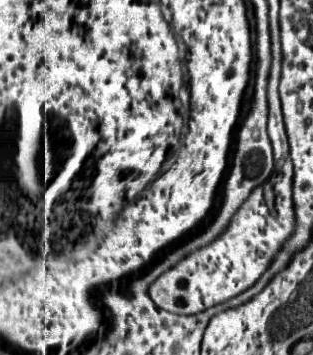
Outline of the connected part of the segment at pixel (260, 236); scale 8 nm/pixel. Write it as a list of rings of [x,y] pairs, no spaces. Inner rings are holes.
[[[269,69],[267,135],[273,147],[273,161],[275,161],[275,171],[269,177],[273,189],[273,213],[263,197],[263,185],[255,187],[247,197],[247,201],[235,211],[231,225],[227,225],[227,229],[215,241],[211,241],[211,245],[203,245],[203,249],[195,249],[195,253],[189,253],[183,261],[179,261],[173,269],[163,273],[149,285],[149,295],[157,307],[179,315],[193,315],[239,295],[263,275],[263,271],[273,261],[275,253],[281,249],[283,241],[293,233],[295,227],[295,213],[293,213],[293,199],[291,199],[293,165],[289,159],[289,145],[287,145],[285,125],[281,117],[281,101],[279,101],[277,85],[279,85],[279,73]]]

